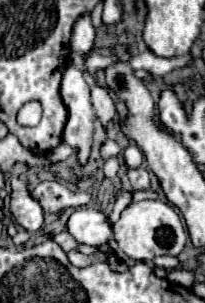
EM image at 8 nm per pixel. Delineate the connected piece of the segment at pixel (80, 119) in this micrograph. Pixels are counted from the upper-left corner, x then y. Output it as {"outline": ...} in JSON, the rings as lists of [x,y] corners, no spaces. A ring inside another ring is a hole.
{"outline":[[[77,67],[65,69],[61,81],[61,99],[69,113],[63,129],[63,143],[69,143],[77,151],[79,165],[85,165],[89,153],[83,151],[83,145],[87,145],[89,135],[93,133],[95,111],[91,105],[89,87]]]}

